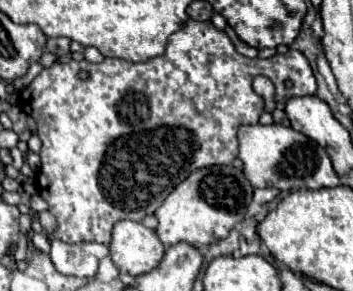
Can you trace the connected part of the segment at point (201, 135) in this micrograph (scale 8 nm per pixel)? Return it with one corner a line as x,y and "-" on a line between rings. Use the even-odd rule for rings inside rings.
188,20
182,30
174,32
169,38
166,46
166,52
162,56
156,56
156,58
150,58
142,64
134,64
134,62
126,62
126,60
120,60
120,58
104,58
100,64
92,64
92,62
54,62
50,68
44,68
30,86
26,86
22,92
20,92
20,108
26,112
26,114
32,114
36,120
38,120
38,136
42,140
42,152
40,152
40,158
42,158
42,166
40,166
40,174
38,174
38,188
40,192
44,194
42,198
48,202
50,206
50,212
56,216
58,220
58,228
54,234
50,234
48,238
54,240
54,238
60,238
64,242
70,242
70,244
76,244
76,242
100,242
104,246
110,244
110,232
112,232
112,226
118,222
118,220
136,220
140,222
144,216
148,214
154,214
156,208
166,200
166,196
170,194
170,190
174,190
174,186
178,182
182,182
182,178
190,176
194,170
200,170
200,168
210,168
210,166
228,166
234,162
234,158
238,156
238,142
236,142
236,132
238,132
238,126
242,124
258,124
258,118
260,114
264,112
264,98
258,96
252,88
252,80
256,76
266,76
272,80
274,88
276,88
276,94
274,94
274,100
278,102
280,98
286,100
290,96
306,96
306,94
314,94
316,92
316,86
314,86
314,74
312,74
312,68
310,64
306,62
306,56
298,50
288,50
286,54
276,54
268,60
262,60
262,58
246,58
242,54
236,52
232,40
226,36
226,32
218,30
210,20
206,22
198,22
198,20
-
80,72
86,72
88,78
80,78
-
286,80
292,80
292,88
288,90
284,86

